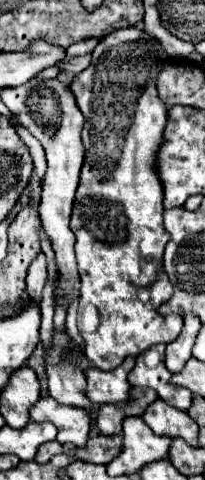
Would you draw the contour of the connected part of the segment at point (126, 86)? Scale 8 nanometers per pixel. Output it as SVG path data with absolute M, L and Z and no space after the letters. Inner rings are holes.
M125 27L99 41L91 53L89 67L77 75L77 81L73 79L69 85L77 107L85 117L85 161L71 215L71 231L77 237L75 253L83 285L77 326L85 341L83 349L87 359L101 371L117 369L125 357L137 357L151 345L175 341L183 327L181 315L163 317L157 313L163 301L159 295L155 295L155 285L161 279L167 283L161 265L163 249L169 241L169 233L163 227L163 183L157 169L157 155L163 145L169 109L159 97L155 97L155 77L165 67L165 59L165 49L155 37L143 29Z

